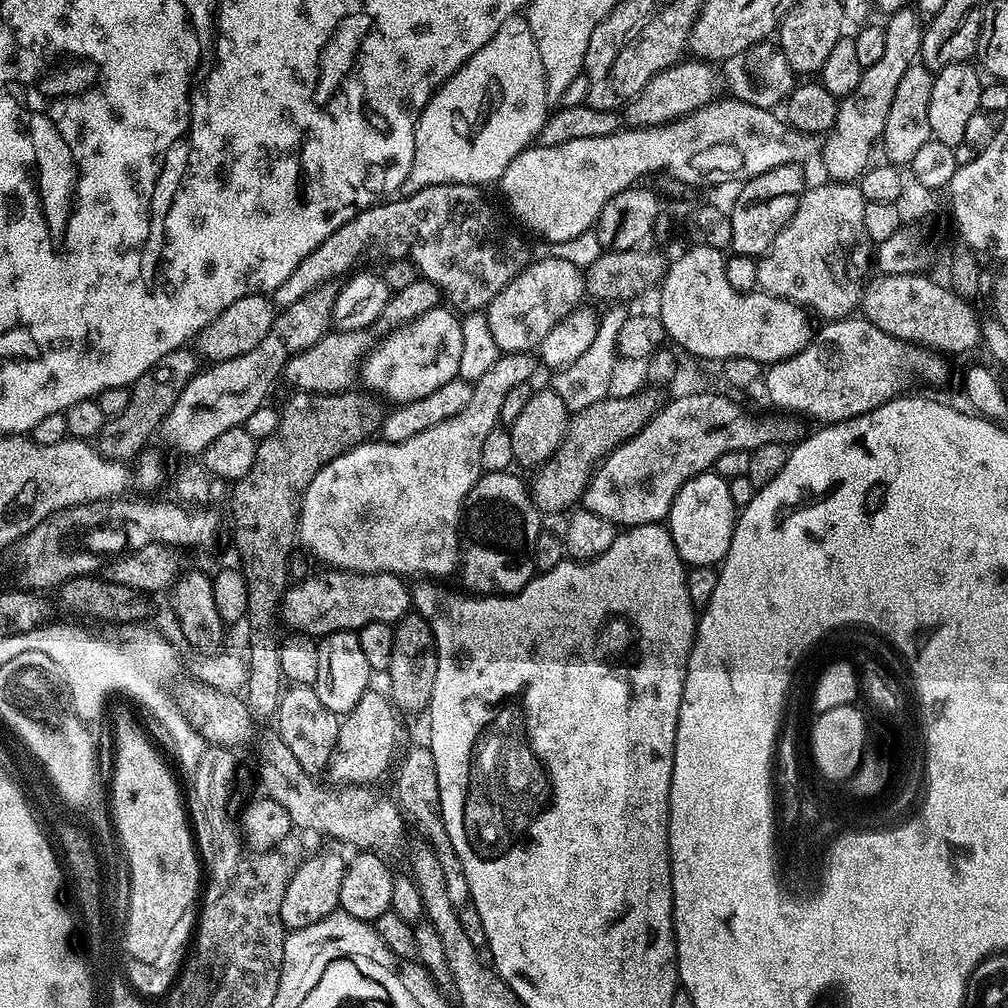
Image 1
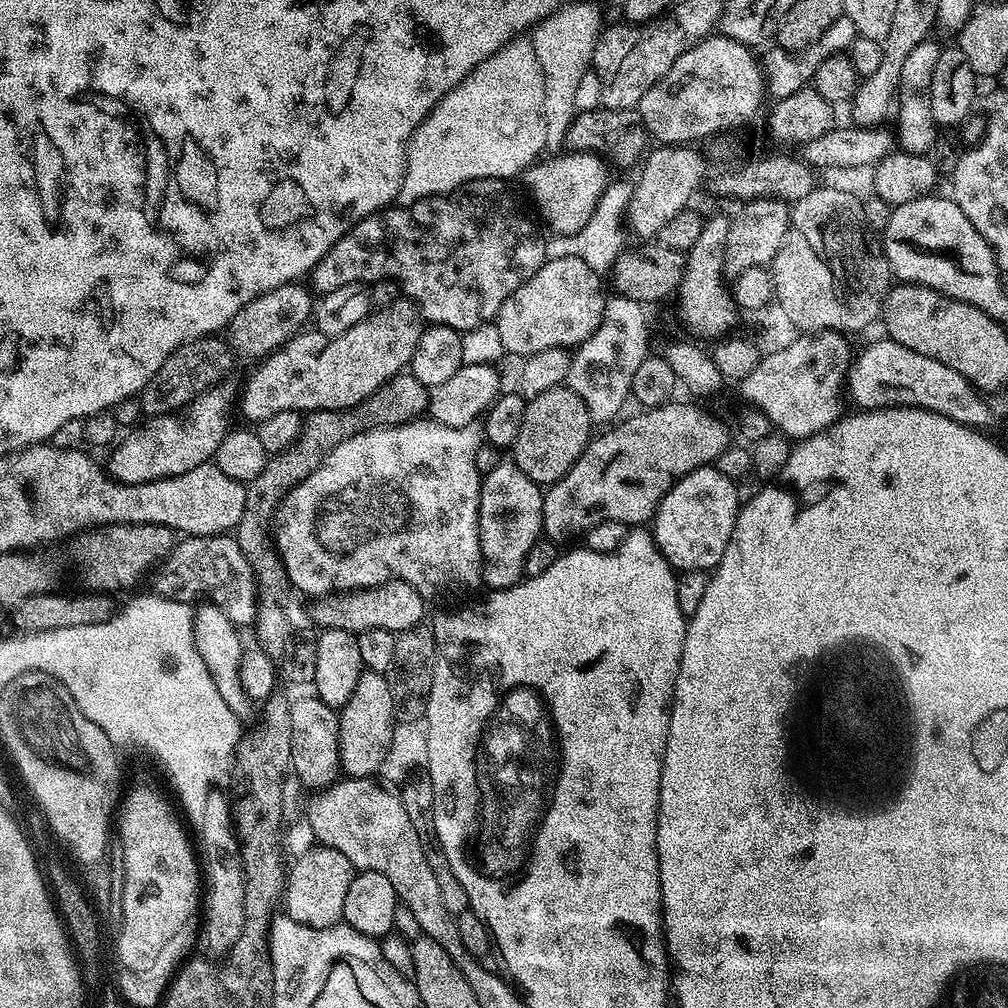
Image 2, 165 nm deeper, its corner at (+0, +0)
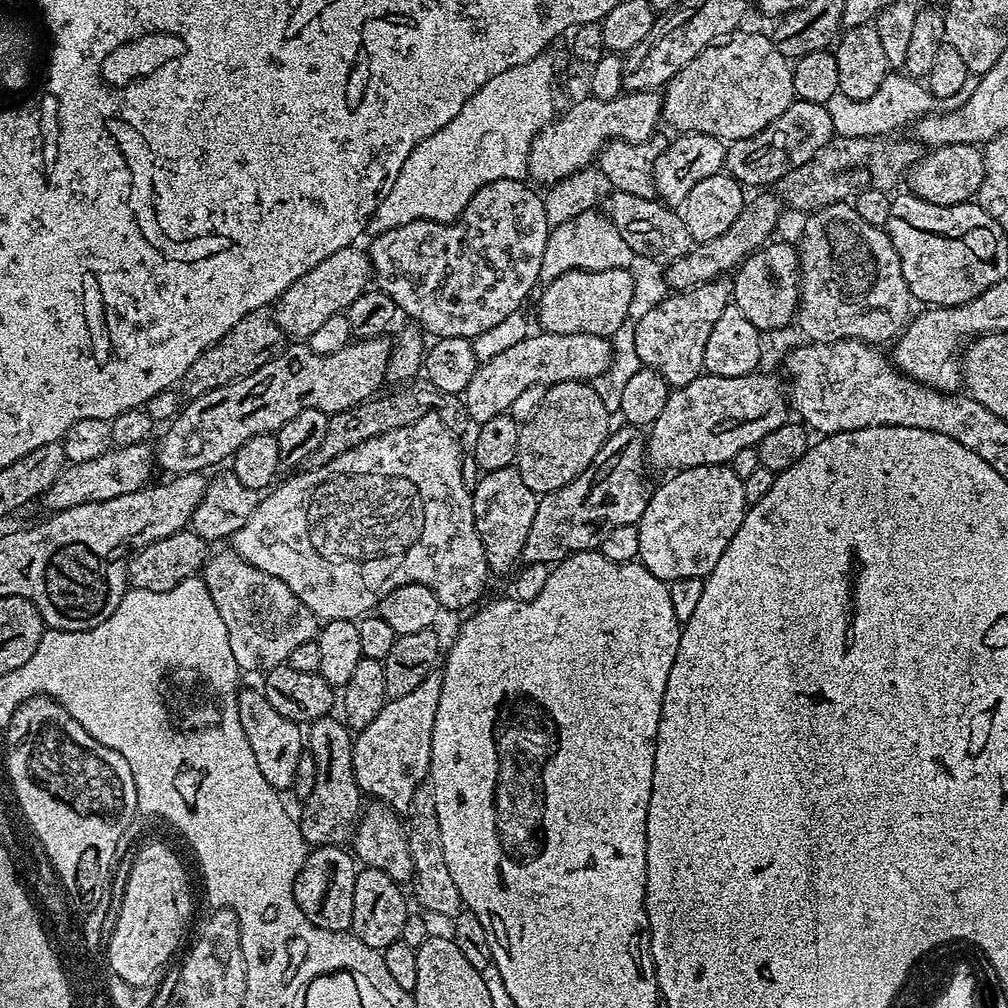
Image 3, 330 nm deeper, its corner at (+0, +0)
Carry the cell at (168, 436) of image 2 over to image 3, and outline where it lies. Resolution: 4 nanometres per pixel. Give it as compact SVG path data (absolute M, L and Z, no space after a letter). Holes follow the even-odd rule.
M137 442L125 448L113 446L106 454L90 458L90 462L68 464L62 470L62 474L58 474L54 486L44 493L42 503L49 508L47 510L49 513L55 514L79 504L106 502L110 498L118 498L118 494L137 492L153 479L151 476L152 464L154 468L154 452L153 449L151 452L146 445L147 443Z

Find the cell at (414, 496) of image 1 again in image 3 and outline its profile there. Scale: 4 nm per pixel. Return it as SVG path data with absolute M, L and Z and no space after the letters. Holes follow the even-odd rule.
M439 415L423 416L410 426L402 426L393 432L370 438L364 444L344 452L340 456L325 459L321 468L312 468L309 472L300 472L289 478L285 484L277 483L267 493L268 497L261 499L256 505L254 514L238 530L234 537L234 551L246 562L281 579L294 594L309 607L321 621L355 620L359 621L365 614L371 613L379 605L390 590L398 590L398 586L407 584L424 584L436 595L441 609L468 608L471 609L476 599L484 592L484 579L489 579L486 554L482 550L482 538L478 538L476 519L472 509L472 494L470 488L464 484L462 466L464 456L460 452L460 444L452 437L452 432L440 421Z

